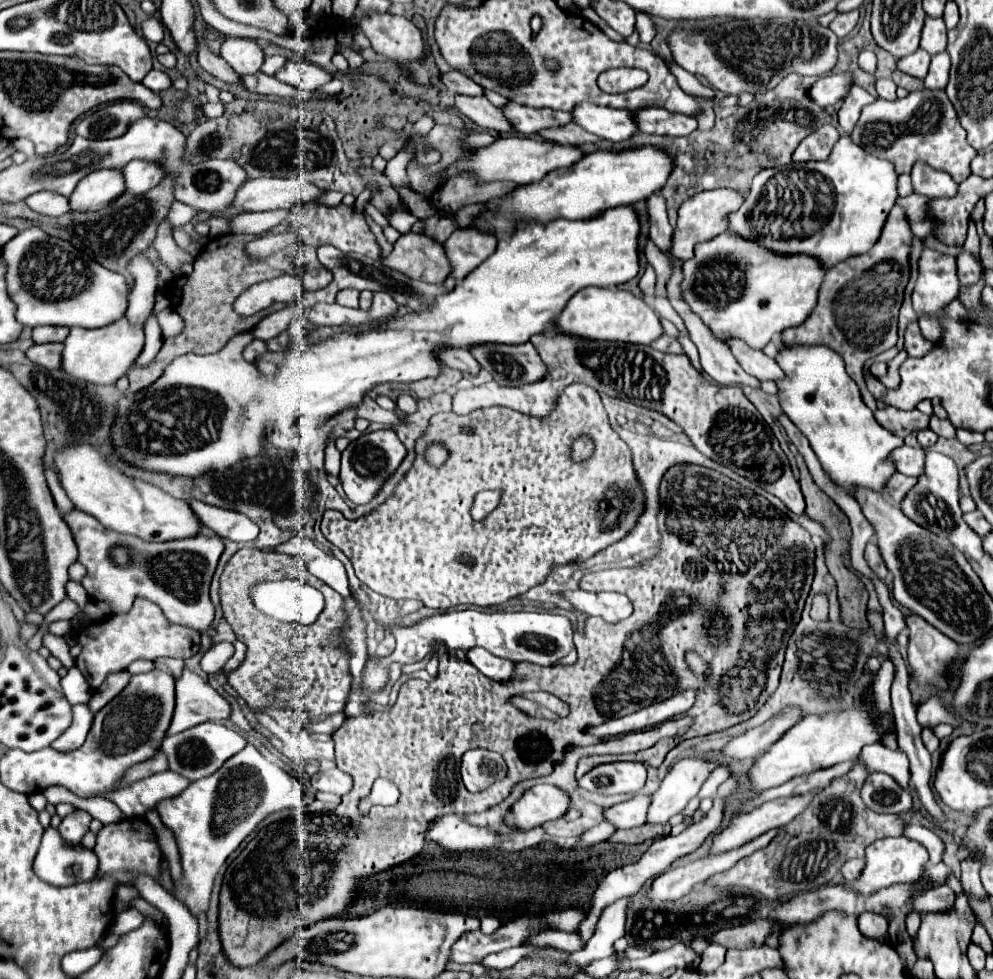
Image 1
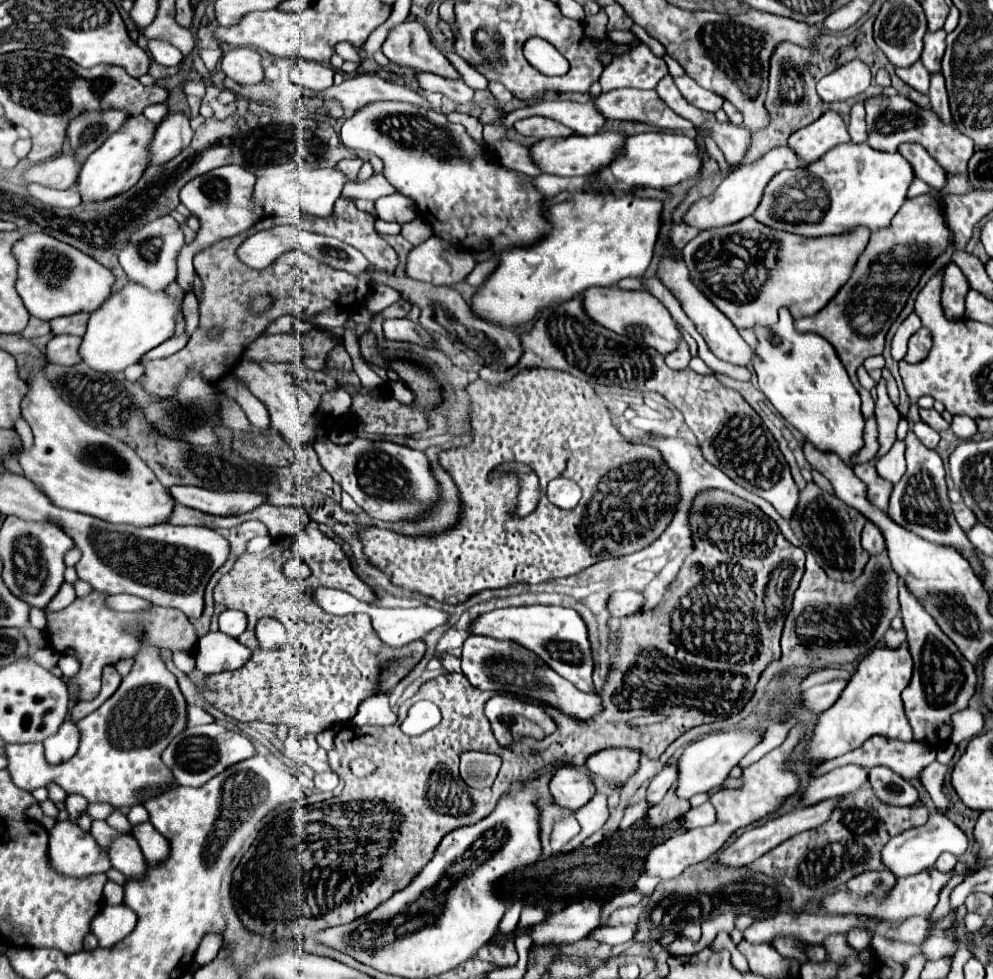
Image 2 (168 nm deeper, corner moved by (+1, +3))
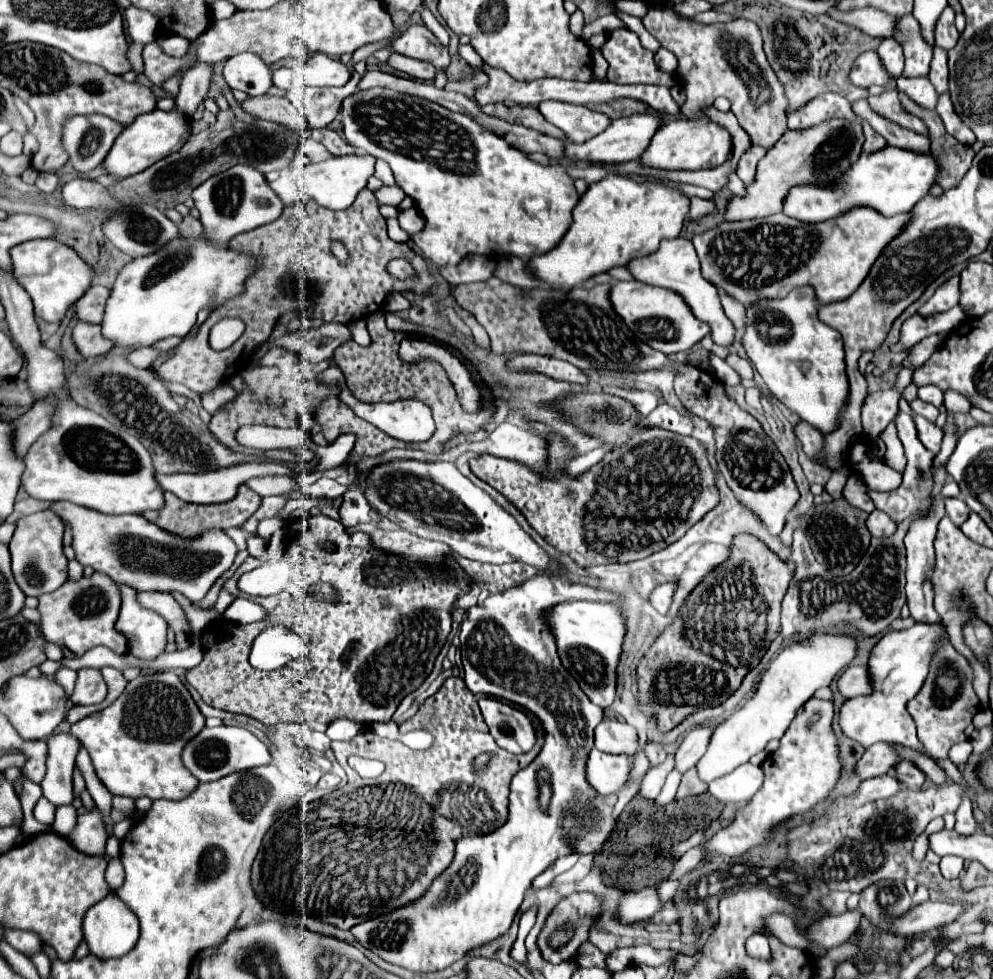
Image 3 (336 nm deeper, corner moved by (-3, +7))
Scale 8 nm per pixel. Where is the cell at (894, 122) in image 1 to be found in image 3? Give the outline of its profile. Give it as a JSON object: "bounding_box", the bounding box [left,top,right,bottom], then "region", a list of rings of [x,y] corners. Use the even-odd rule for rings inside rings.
{"bounding_box":[867,89,927,135],"region":[[[887,89],[887,91],[881,93],[881,95],[867,97],[867,101],[869,101],[871,109],[877,111],[879,115],[883,115],[883,117],[887,117],[887,119],[899,123],[901,127],[907,127],[907,129],[911,129],[911,131],[917,131],[917,133],[927,135],[927,129],[925,129],[923,121],[919,121],[917,117],[909,115],[909,113],[901,107],[895,89]]]}

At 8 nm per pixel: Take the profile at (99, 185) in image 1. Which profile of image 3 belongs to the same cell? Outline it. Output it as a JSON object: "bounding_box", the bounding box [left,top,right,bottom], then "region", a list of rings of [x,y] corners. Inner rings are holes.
{"bounding_box":[103,109,191,177],"region":[[[153,109],[145,115],[139,115],[129,127],[125,127],[121,131],[113,149],[105,157],[103,167],[111,175],[117,175],[117,177],[129,177],[129,175],[141,173],[147,167],[151,167],[153,163],[157,163],[159,159],[181,149],[181,145],[185,145],[185,141],[189,137],[191,137],[191,121],[187,117],[181,117],[181,113],[177,113],[177,109],[171,109],[171,111]]]}

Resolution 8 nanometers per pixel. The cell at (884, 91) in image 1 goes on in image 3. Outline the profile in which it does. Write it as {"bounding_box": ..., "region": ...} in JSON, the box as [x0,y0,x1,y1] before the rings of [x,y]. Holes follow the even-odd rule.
{"bounding_box":[877,39,903,77],"region":[[[883,39],[877,49],[883,65],[893,77],[899,77],[903,71],[903,49],[895,39]]]}

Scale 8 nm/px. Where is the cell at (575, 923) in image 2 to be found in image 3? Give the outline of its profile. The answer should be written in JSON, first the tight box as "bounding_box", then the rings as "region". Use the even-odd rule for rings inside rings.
{"bounding_box":[619,887,661,923],"region":[[[645,887],[641,891],[627,891],[619,905],[619,919],[625,923],[643,921],[661,911],[661,899],[659,893],[653,887]]]}

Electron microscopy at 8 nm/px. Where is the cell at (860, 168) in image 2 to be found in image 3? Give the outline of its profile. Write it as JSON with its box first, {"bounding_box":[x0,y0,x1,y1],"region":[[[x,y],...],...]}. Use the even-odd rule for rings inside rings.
{"bounding_box":[783,145,939,223],"region":[[[887,145],[885,149],[877,153],[869,153],[869,155],[861,153],[857,163],[849,167],[843,179],[831,187],[821,187],[821,185],[793,187],[783,205],[783,213],[793,219],[817,223],[817,221],[827,221],[831,217],[837,217],[839,213],[845,213],[851,207],[867,205],[891,217],[891,215],[911,211],[913,205],[919,203],[929,193],[929,189],[935,185],[937,175],[939,175],[939,165],[937,165],[935,155],[915,153],[915,151],[897,149],[897,147]]]}

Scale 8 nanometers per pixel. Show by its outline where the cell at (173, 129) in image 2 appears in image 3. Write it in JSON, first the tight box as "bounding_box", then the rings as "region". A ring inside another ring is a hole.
{"bounding_box":[175,63,213,115],"region":[[[197,63],[193,65],[189,71],[183,73],[181,81],[179,81],[179,95],[175,97],[177,109],[185,115],[193,115],[197,105],[207,97],[209,93],[209,85],[211,85],[211,77],[213,77],[213,67],[211,63]]]}

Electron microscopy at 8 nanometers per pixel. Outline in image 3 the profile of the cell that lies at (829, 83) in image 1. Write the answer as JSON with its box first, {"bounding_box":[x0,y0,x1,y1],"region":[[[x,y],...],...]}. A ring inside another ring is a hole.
{"bounding_box":[849,51,893,89],"region":[[[865,51],[855,59],[853,69],[849,73],[849,79],[851,79],[853,85],[867,89],[869,85],[887,87],[893,77],[885,69],[885,65],[881,65],[881,59],[877,57],[877,51]]]}

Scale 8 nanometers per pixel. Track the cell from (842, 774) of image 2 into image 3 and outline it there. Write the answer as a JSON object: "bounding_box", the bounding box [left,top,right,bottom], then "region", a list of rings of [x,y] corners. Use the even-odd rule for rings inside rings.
{"bounding_box":[855,743,897,779],"region":[[[877,743],[871,745],[865,755],[861,757],[861,761],[857,761],[855,765],[855,773],[861,779],[869,779],[869,777],[879,777],[885,773],[893,771],[893,765],[897,765],[897,751],[893,749],[893,745],[889,743]]]}

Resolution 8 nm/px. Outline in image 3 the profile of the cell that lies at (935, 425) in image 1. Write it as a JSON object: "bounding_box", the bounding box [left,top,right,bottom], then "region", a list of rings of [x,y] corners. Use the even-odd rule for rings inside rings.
{"bounding_box":[909,399,939,421],"region":[[[913,399],[909,405],[911,405],[911,409],[913,409],[917,415],[925,417],[927,421],[935,421],[935,419],[937,419],[937,415],[939,415],[937,407],[933,407],[933,405],[929,405],[929,403],[921,401],[921,399]]]}

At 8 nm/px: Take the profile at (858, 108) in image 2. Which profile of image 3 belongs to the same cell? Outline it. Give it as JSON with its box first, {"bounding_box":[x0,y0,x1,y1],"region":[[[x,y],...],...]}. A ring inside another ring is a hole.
{"bounding_box":[863,123,887,153],"region":[[[863,123],[863,131],[865,131],[865,145],[863,145],[865,153],[875,153],[877,149],[883,149],[887,145],[887,141],[881,135],[877,135],[869,123]]]}

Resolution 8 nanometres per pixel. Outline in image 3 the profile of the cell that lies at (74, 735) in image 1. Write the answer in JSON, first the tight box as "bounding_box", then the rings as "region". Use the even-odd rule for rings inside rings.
{"bounding_box":[41,733,79,807],"region":[[[59,733],[51,735],[47,747],[47,775],[41,781],[43,797],[47,797],[55,807],[71,805],[75,799],[71,775],[79,751],[79,739],[69,733]]]}

